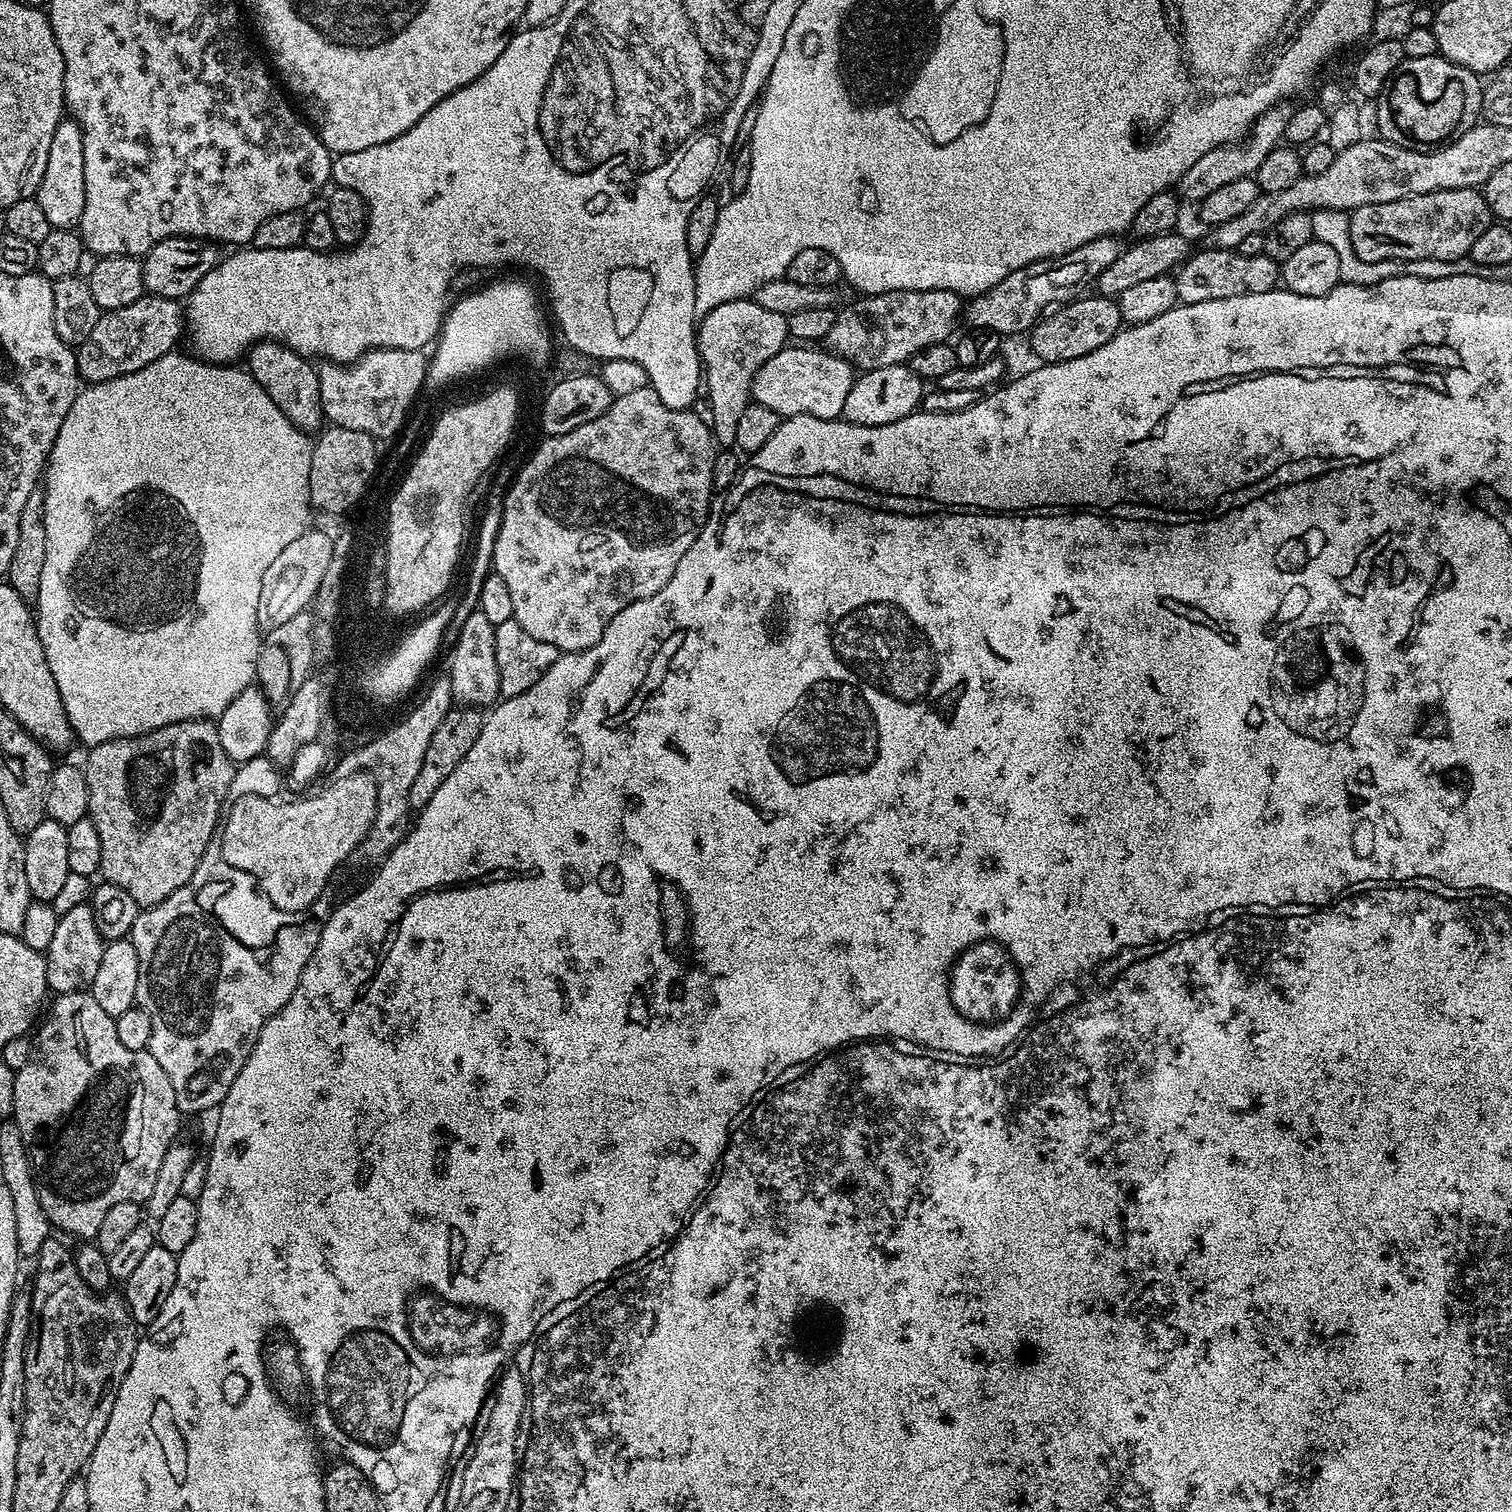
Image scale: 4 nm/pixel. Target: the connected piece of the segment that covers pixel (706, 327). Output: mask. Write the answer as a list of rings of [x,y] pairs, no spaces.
[[[721,299],[714,310],[707,312],[699,321],[696,329],[696,350],[700,354],[702,365],[702,384],[708,388],[708,404],[712,407],[712,420],[710,416],[710,427],[715,443],[721,449],[732,448],[736,442],[738,434],[738,417],[742,415],[742,410],[750,403],[752,393],[752,379],[754,374],[763,364],[770,362],[774,354],[778,354],[789,343],[788,317],[782,314],[774,314],[774,310],[766,310],[766,306],[758,306],[755,299],[748,300],[728,300]]]

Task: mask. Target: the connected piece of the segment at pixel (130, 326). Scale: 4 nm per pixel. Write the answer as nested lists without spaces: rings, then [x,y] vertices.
[[[144,294],[128,306],[105,311],[98,318],[94,330],[90,330],[90,334],[86,334],[86,338],[75,349],[79,379],[91,386],[131,372],[139,374],[147,364],[154,363],[177,347],[176,339],[185,324],[186,316],[181,301],[165,296]]]

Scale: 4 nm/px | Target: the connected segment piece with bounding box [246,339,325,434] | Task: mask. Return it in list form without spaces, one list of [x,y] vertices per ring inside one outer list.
[[[267,339],[253,344],[248,349],[247,360],[247,371],[251,372],[252,377],[259,382],[262,390],[266,394],[270,394],[270,398],[276,403],[278,410],[282,410],[282,414],[286,414],[286,418],[293,426],[300,429],[301,432],[312,434],[325,423],[320,401],[318,371],[309,357],[299,356],[297,352],[290,350],[286,345]]]

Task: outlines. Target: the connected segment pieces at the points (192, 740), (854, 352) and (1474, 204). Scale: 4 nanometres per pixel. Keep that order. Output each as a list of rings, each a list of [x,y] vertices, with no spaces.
[[[208,718],[175,720],[173,724],[155,728],[153,732],[147,732],[141,736],[124,736],[120,740],[91,745],[89,752],[92,753],[88,756],[88,764],[83,765],[83,770],[86,774],[86,786],[90,786],[88,816],[94,822],[94,826],[98,826],[98,838],[102,841],[102,862],[99,875],[109,884],[122,886],[122,890],[126,890],[126,894],[130,894],[130,898],[134,898],[134,902],[138,902],[142,906],[161,904],[166,897],[174,894],[174,890],[178,890],[182,886],[186,886],[186,882],[190,882],[194,870],[200,864],[200,859],[203,858],[205,852],[209,851],[222,820],[220,803],[228,800],[228,787],[235,776],[234,761],[228,757],[226,750],[222,750],[222,742],[218,738],[216,724]]]
[[[894,290],[859,299],[849,308],[841,307],[837,311],[834,326],[830,326],[830,332],[822,344],[827,351],[849,360],[860,370],[907,364],[914,354],[918,354],[918,350],[922,350],[922,346],[951,341],[957,331],[956,323],[959,325],[962,320],[962,298],[950,290]]]
[[[1447,188],[1426,194],[1403,196],[1394,202],[1367,204],[1351,209],[1350,241],[1364,262],[1379,260],[1462,259],[1478,234],[1494,222],[1483,191],[1476,188]]]

